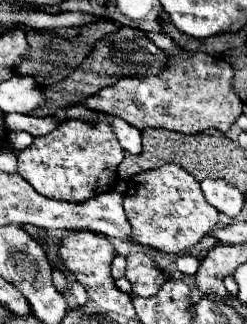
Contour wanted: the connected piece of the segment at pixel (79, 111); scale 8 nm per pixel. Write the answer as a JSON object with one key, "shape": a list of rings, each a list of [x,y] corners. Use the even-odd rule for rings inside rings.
{"shape":[[[73,106],[73,108],[65,110],[65,120],[71,120],[71,118],[89,118],[89,120],[93,120],[95,112],[85,108],[85,106]]]}

